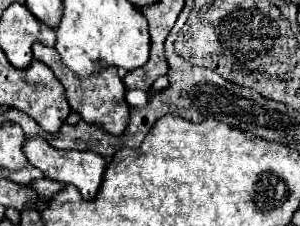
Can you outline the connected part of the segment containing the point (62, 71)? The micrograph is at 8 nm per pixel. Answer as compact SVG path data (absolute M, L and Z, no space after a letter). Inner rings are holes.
M34 43L32 47L34 51L34 59L36 61L42 61L46 63L52 73L56 75L56 79L64 85L66 89L66 97L68 97L68 103L72 107L72 111L76 111L84 121L88 123L94 123L96 127L102 127L104 131L108 131L110 135L122 135L122 131L126 129L128 125L128 115L130 115L130 107L128 103L124 101L124 93L126 93L126 87L122 83L122 79L118 77L118 71L114 67L106 67L104 71L100 71L98 75L90 75L90 77L78 77L74 75L74 71L70 71L68 67L62 65L60 57L58 57L58 51L54 47L46 47L42 43Z

